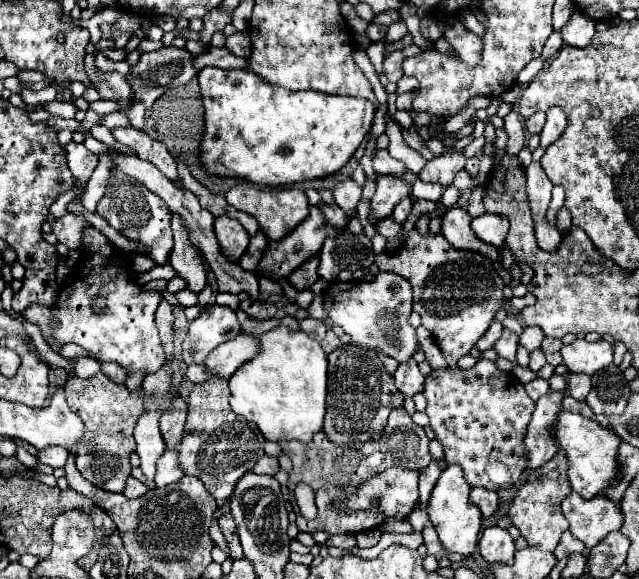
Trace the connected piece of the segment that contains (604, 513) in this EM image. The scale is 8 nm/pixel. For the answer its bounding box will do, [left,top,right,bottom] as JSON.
[562,492,622,548]

